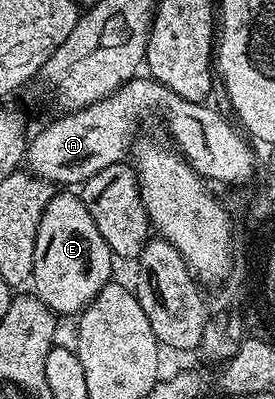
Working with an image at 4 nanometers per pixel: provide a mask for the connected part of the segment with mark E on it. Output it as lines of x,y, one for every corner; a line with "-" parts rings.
64,189
53,194
51,201
38,221
38,237
34,245
34,269
30,287
34,294
57,316
79,316
85,307
98,297
98,293
107,283
113,282
112,263
114,256
110,245
98,233
90,209
80,199
79,194

